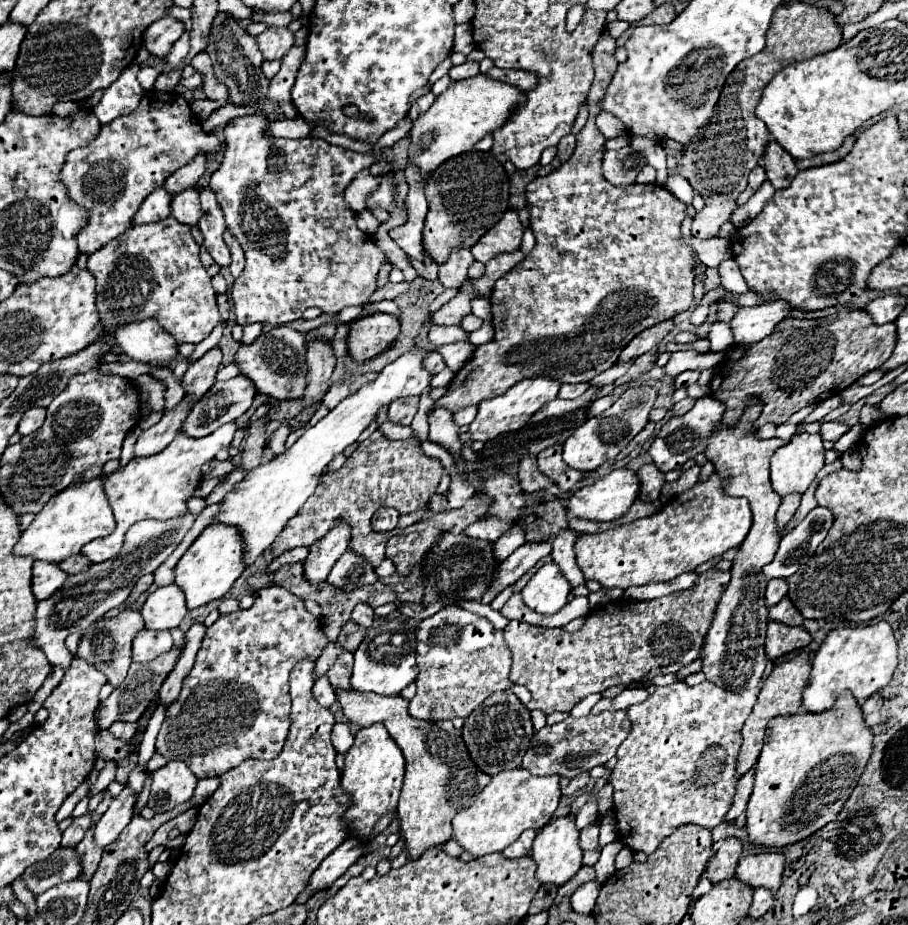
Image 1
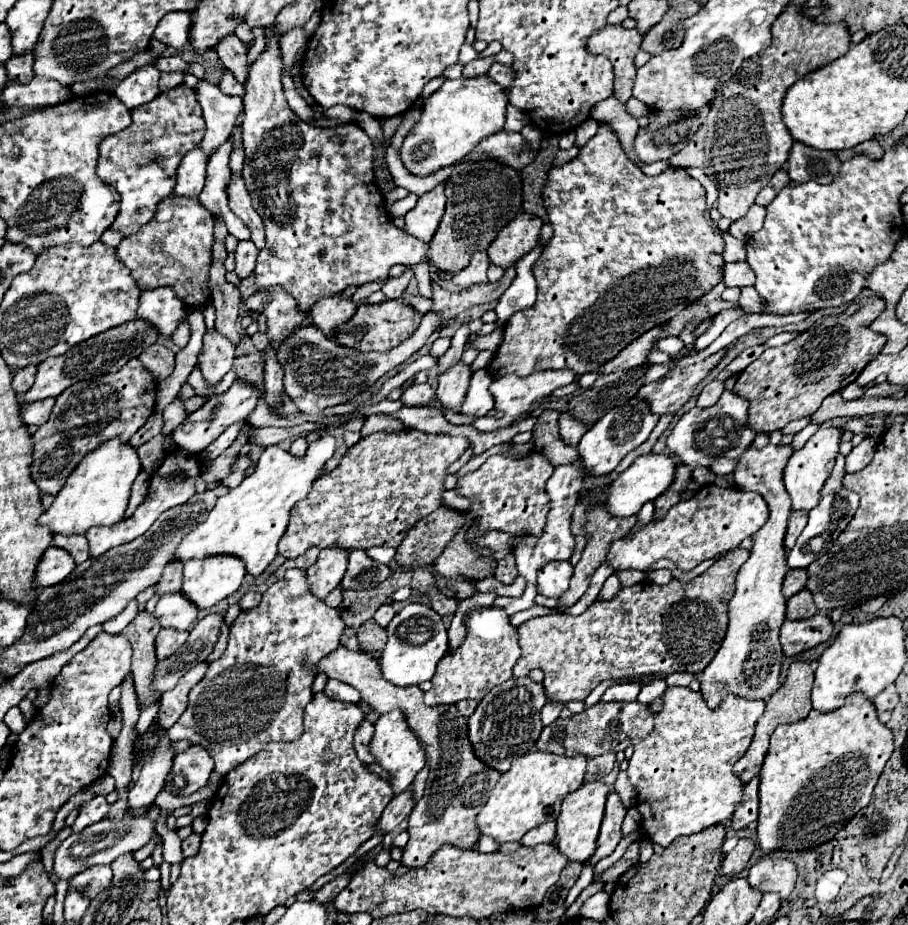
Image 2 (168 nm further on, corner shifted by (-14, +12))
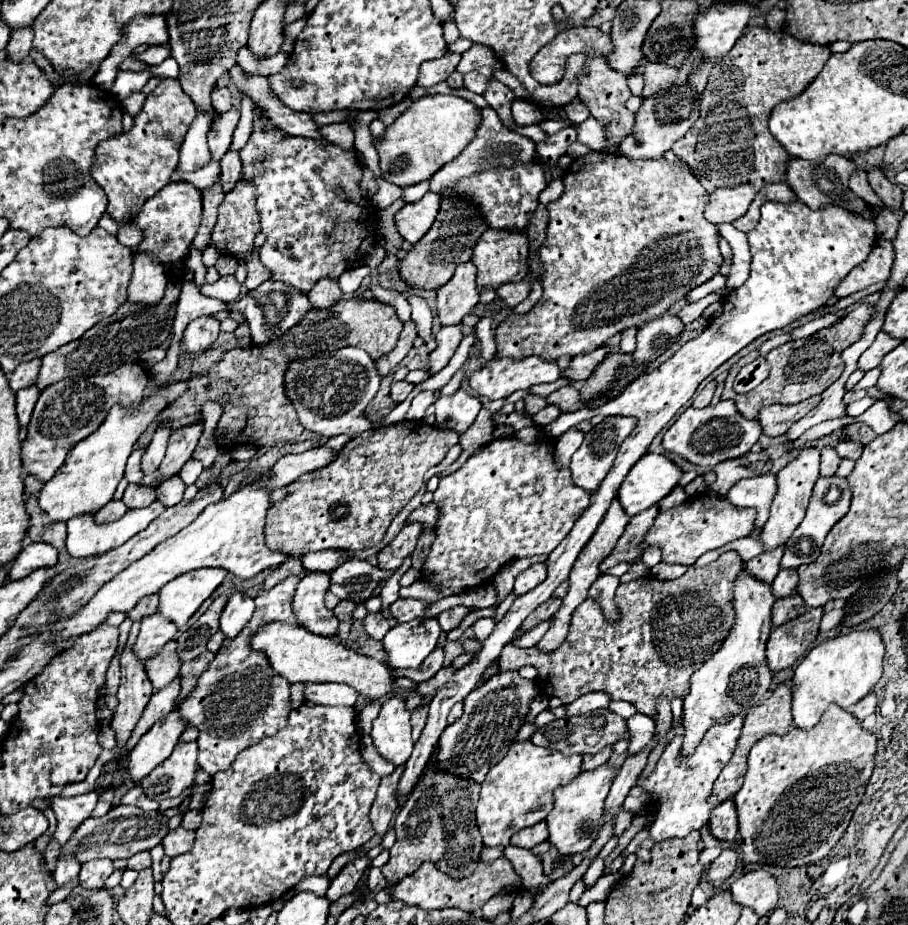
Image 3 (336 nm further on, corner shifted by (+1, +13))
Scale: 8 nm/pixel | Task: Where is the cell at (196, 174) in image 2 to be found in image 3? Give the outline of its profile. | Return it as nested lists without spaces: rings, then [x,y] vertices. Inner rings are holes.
[[[197,110],[197,116],[195,116],[193,124],[189,126],[185,142],[179,150],[181,152],[181,160],[179,160],[181,172],[192,172],[209,164],[207,134],[209,134],[211,126],[213,126],[213,118],[207,112]]]

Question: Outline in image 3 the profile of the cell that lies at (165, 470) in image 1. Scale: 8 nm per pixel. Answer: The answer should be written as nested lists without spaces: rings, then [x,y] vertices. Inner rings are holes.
[[[153,502],[151,506],[141,508],[141,510],[127,510],[127,514],[123,518],[119,518],[117,522],[105,524],[105,526],[91,526],[91,516],[77,516],[67,522],[67,550],[73,558],[87,558],[87,556],[95,556],[95,554],[105,554],[105,552],[125,544],[137,532],[145,530],[157,516],[161,516],[163,510],[165,510],[165,506],[161,502]]]

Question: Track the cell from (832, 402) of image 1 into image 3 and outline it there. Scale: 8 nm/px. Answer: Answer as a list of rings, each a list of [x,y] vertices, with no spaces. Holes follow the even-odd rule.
[[[721,400],[715,406],[707,406],[703,410],[687,408],[677,418],[677,422],[665,432],[663,448],[687,458],[689,462],[697,464],[701,470],[711,470],[715,464],[723,460],[747,454],[751,446],[759,440],[759,436],[761,436],[761,424],[757,420],[743,418],[737,412],[733,400]]]

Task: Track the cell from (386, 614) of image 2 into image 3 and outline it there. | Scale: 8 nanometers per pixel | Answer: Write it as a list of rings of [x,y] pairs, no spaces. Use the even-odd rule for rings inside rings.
[[[381,612],[367,614],[367,618],[365,618],[363,624],[365,624],[365,632],[367,632],[371,638],[379,640],[379,642],[381,642],[381,638],[385,636],[385,632],[389,632],[389,626],[391,626],[391,622],[389,622]]]

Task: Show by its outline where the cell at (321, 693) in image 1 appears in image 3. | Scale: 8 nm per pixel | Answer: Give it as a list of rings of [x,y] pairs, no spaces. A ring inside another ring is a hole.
[[[305,684],[303,688],[305,700],[321,706],[353,706],[357,700],[357,692],[345,684]]]

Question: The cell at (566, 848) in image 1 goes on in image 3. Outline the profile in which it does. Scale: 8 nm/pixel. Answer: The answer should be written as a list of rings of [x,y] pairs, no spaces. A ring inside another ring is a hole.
[[[603,764],[595,770],[581,772],[575,780],[555,790],[555,808],[547,816],[547,826],[549,826],[549,842],[561,854],[585,852],[585,848],[593,844],[597,832],[601,830],[601,824],[605,824],[605,796],[609,794],[615,774],[617,768]]]

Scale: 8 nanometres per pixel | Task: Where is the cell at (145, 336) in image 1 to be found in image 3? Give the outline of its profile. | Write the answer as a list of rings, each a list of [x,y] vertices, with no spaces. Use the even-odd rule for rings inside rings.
[[[137,252],[133,258],[133,276],[127,288],[129,302],[153,304],[159,302],[165,286],[169,282],[169,274],[153,256],[145,256],[145,252]]]

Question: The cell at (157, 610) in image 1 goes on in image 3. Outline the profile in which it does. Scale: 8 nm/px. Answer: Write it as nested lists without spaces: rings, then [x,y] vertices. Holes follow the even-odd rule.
[[[153,614],[149,618],[141,620],[141,632],[135,642],[135,656],[141,664],[145,664],[149,658],[157,656],[161,648],[173,640],[177,634],[177,626],[173,622],[167,622],[163,616]]]

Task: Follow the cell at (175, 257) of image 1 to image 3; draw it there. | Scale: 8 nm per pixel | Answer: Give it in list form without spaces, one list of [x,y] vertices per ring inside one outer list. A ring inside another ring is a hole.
[[[189,182],[167,184],[143,204],[141,212],[135,218],[135,224],[145,232],[145,238],[135,248],[135,252],[153,254],[157,260],[165,264],[165,268],[175,278],[175,274],[181,272],[181,266],[185,262],[193,236],[197,234],[201,224],[201,192],[197,192],[197,188],[193,188],[193,184]]]

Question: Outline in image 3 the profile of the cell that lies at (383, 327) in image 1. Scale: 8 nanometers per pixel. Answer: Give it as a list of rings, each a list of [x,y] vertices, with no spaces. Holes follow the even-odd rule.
[[[341,298],[327,310],[309,310],[289,332],[275,336],[269,346],[233,348],[225,352],[217,364],[187,382],[187,390],[159,414],[159,424],[167,420],[171,432],[189,424],[201,424],[203,404],[209,400],[221,402],[221,398],[227,396],[227,404],[215,428],[215,440],[221,450],[231,452],[243,444],[259,448],[291,442],[301,436],[305,428],[285,396],[285,372],[289,364],[305,356],[315,356],[317,352],[331,352],[345,346],[361,348],[377,360],[395,348],[401,330],[403,322],[397,318],[395,308],[379,300]]]

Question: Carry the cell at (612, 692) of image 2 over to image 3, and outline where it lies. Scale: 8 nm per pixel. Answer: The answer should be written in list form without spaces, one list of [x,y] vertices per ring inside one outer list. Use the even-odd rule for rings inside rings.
[[[589,692],[567,706],[567,716],[579,716],[579,714],[585,714],[585,712],[591,712],[597,708],[607,708],[609,702],[611,700],[605,692]]]

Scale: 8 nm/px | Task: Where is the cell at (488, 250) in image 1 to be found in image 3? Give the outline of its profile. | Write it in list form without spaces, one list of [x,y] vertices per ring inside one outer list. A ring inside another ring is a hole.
[[[487,230],[481,240],[473,248],[471,262],[477,266],[477,288],[493,288],[497,290],[507,282],[521,282],[527,276],[527,256],[529,244],[527,236],[513,230]]]

